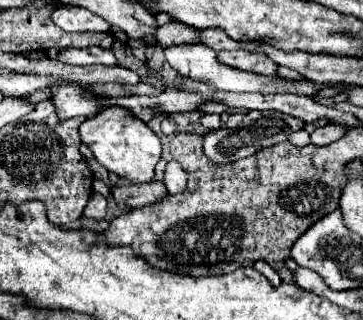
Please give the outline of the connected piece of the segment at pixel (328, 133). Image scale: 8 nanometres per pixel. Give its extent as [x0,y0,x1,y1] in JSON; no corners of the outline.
[310,123,346,147]

